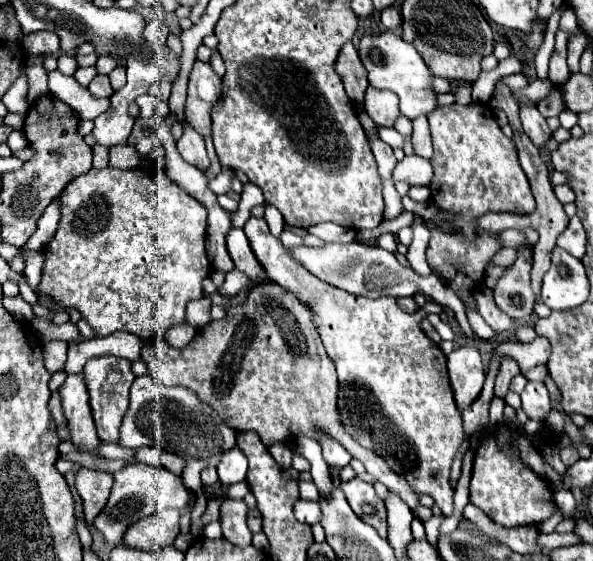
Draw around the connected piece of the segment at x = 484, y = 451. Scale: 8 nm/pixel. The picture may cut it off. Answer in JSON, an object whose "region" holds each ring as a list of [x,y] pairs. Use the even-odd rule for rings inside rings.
{"region":[[[498,424],[496,430],[484,436],[474,456],[470,482],[470,502],[482,508],[496,524],[502,526],[536,526],[556,512],[554,492],[550,482],[534,472],[520,456],[516,430],[508,424]]]}

